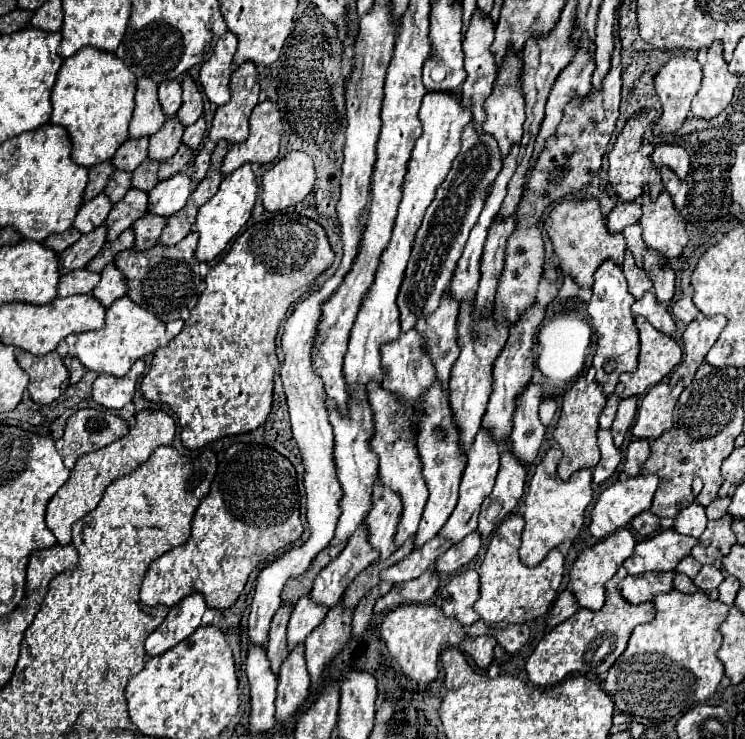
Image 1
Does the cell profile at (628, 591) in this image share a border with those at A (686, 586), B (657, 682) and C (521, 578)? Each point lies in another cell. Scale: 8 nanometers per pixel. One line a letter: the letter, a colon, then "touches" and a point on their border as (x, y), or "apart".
A: touches (672, 581)
B: touches (660, 592)
C: apart

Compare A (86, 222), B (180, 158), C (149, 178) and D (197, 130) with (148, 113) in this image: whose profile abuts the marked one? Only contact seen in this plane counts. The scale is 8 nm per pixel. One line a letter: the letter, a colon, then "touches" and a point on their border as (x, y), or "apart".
A: apart
B: apart
C: apart
D: apart

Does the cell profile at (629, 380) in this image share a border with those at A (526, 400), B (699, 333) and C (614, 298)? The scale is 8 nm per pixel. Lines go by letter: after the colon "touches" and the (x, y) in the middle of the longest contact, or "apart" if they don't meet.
A: apart
B: touches (681, 358)
C: touches (638, 350)

